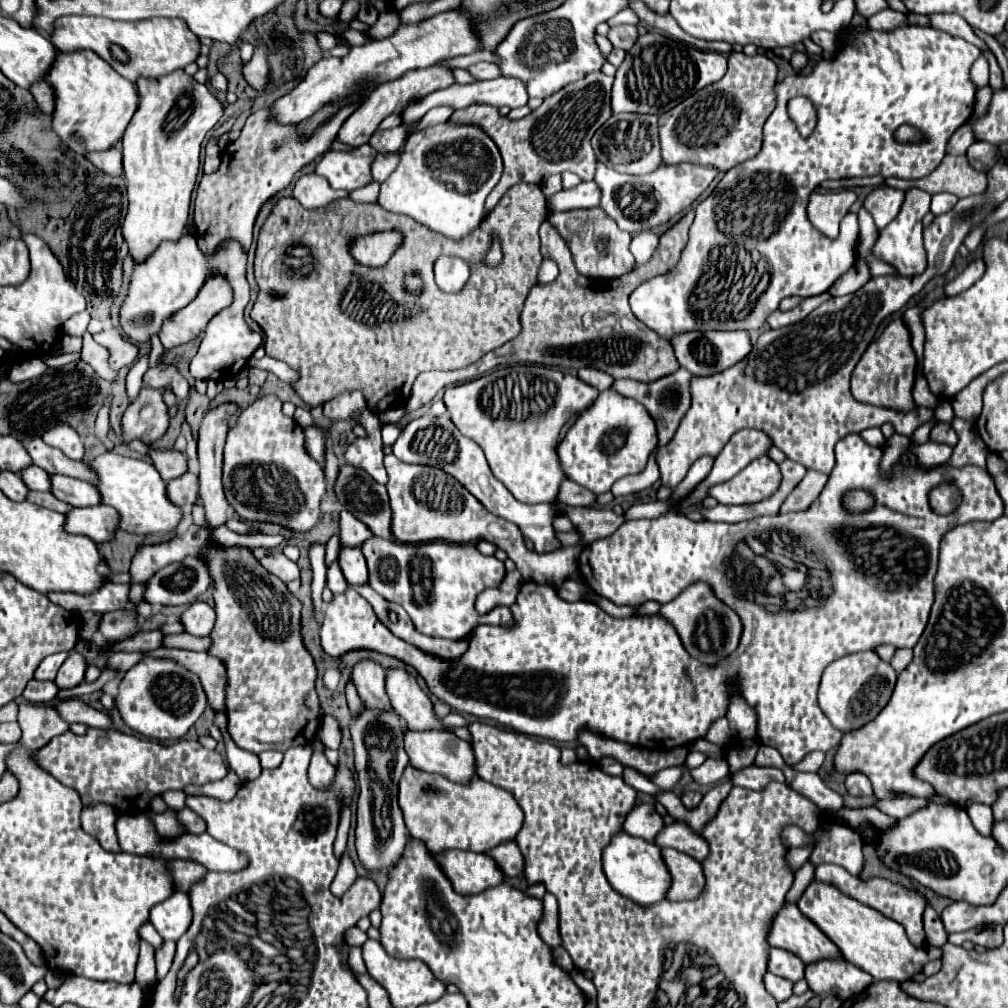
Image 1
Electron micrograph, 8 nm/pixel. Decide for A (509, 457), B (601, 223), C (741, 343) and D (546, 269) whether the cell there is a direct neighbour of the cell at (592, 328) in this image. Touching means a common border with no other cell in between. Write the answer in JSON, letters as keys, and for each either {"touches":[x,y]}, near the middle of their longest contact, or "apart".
{"A":{"touches":[553,367]},"B":{"touches":[573,258]},"C":{"touches":[675,355]},"D":{"touches":[557,268]}}

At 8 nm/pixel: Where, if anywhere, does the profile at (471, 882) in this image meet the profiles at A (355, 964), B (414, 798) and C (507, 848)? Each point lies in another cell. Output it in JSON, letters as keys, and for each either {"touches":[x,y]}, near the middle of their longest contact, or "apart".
{"A":"apart","B":{"touches":[461,850]},"C":{"touches":[497,864]}}

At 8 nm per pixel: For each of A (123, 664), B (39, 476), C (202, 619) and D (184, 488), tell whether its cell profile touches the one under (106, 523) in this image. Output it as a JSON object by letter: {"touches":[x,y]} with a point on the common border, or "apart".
{"A":"apart","B":"apart","C":"apart","D":"apart"}

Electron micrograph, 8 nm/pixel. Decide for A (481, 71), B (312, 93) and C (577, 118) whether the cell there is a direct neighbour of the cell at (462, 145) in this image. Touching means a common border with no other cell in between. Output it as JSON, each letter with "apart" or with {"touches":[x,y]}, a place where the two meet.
{"A":"apart","B":"apart","C":{"touches":[495,146]}}

